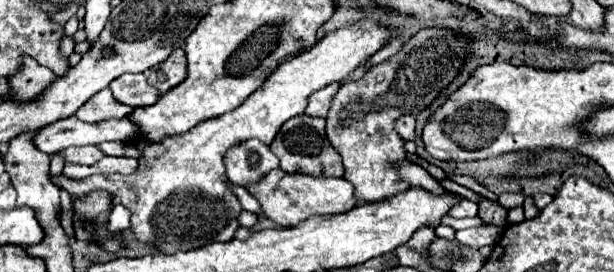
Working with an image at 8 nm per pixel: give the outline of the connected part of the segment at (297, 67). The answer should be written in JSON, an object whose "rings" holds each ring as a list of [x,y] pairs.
{"rings":[[[360,18],[358,24],[344,24],[338,30],[328,32],[312,48],[282,62],[266,78],[262,88],[258,88],[240,108],[200,122],[184,134],[166,136],[164,140],[146,146],[138,170],[130,176],[92,174],[82,180],[72,180],[64,174],[50,174],[50,178],[58,188],[64,188],[74,196],[82,196],[92,190],[106,190],[116,196],[120,204],[132,210],[130,222],[134,236],[140,242],[156,246],[160,252],[172,254],[192,250],[194,246],[206,246],[210,242],[228,242],[240,226],[238,216],[242,206],[232,194],[226,178],[226,152],[250,138],[258,138],[270,146],[284,122],[304,114],[308,98],[316,90],[348,78],[356,68],[364,66],[390,40],[390,36],[392,30],[374,18]]]}

